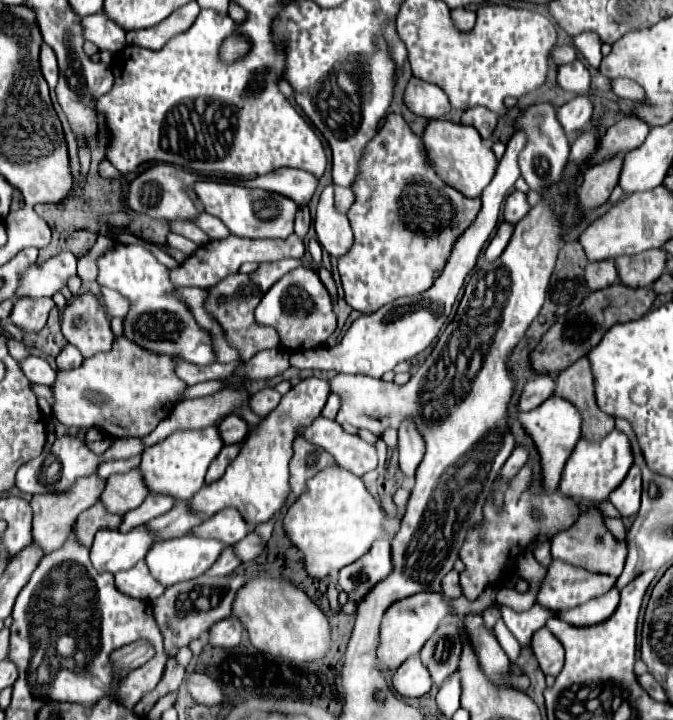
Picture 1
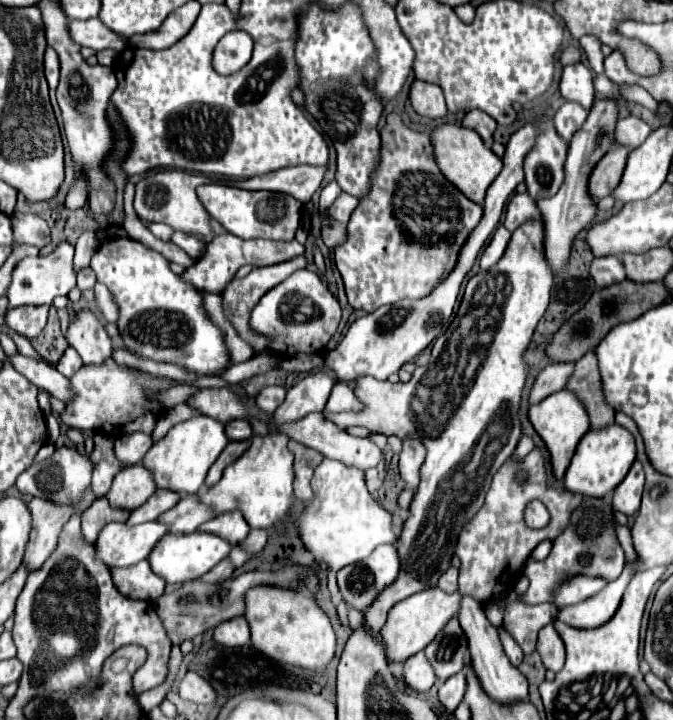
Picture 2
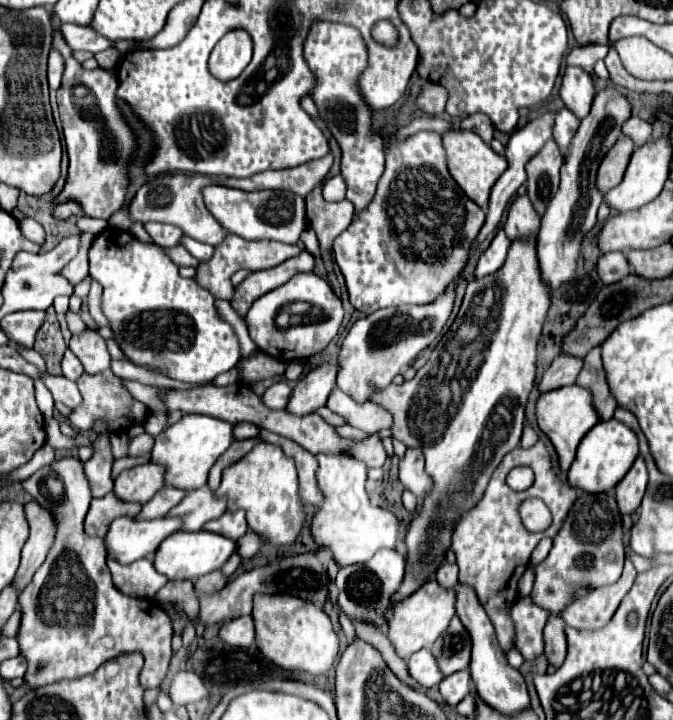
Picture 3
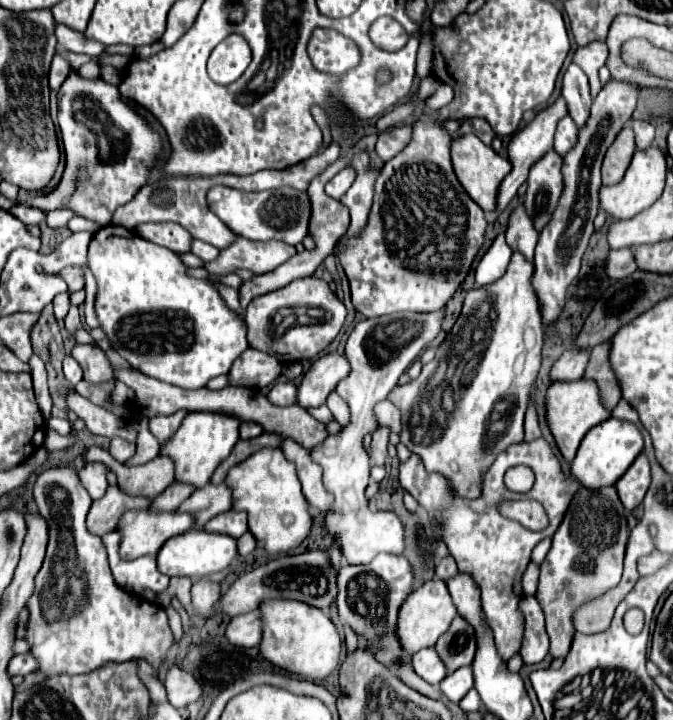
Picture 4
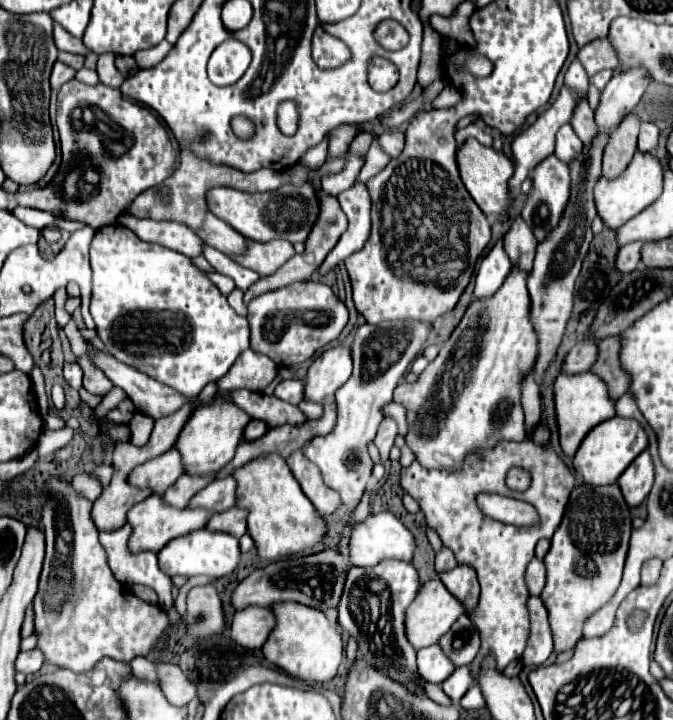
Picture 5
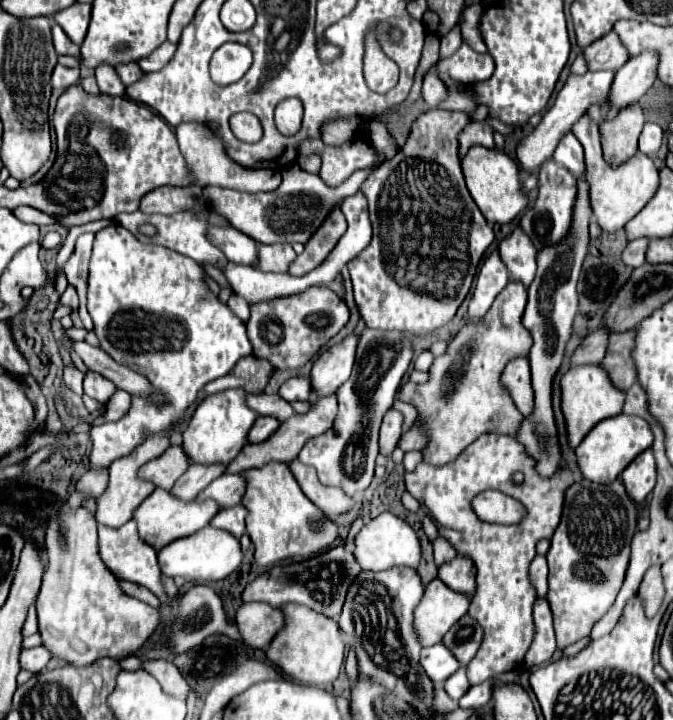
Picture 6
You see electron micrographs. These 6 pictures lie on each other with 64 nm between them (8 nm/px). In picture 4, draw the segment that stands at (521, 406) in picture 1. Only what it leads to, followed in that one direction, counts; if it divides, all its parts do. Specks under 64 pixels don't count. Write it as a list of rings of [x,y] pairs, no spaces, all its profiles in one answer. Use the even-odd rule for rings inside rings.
[[[576,348],[566,350],[554,362],[554,366],[550,370],[550,382],[572,382],[572,380],[580,380],[584,376],[586,362],[588,362],[588,352],[586,350],[576,350]]]

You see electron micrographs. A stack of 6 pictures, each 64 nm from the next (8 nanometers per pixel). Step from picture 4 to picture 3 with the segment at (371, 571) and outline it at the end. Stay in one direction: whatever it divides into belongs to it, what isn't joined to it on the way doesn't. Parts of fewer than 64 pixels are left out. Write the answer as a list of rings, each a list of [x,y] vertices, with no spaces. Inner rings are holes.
[[[382,548],[378,550],[370,562],[364,564],[354,564],[354,566],[346,566],[338,570],[336,576],[336,586],[338,586],[338,604],[340,608],[352,618],[366,618],[372,624],[384,626],[386,618],[380,616],[382,610],[388,610],[390,606],[390,596],[398,590],[398,586],[402,584],[406,572],[406,562],[404,556],[398,550],[390,550],[390,548]]]

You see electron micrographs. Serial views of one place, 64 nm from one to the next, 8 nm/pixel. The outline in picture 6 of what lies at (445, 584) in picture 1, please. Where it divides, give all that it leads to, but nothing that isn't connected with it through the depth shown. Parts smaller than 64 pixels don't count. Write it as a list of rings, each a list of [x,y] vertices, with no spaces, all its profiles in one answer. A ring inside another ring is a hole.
[[[438,536],[436,542],[434,542],[434,558],[436,558],[436,564],[442,566],[442,564],[454,560],[454,556],[456,556],[456,550],[442,536]]]

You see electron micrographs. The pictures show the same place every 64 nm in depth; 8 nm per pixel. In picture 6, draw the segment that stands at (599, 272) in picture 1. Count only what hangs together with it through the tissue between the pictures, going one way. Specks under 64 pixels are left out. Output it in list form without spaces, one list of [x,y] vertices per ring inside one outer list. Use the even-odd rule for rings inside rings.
[[[648,238],[632,240],[622,252],[622,262],[630,268],[642,266],[646,262],[646,246],[648,246]]]

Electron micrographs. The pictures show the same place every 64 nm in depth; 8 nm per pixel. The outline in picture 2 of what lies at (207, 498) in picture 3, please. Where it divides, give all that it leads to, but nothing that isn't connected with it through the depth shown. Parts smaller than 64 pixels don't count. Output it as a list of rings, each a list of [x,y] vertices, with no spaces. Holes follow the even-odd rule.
[[[194,494],[180,498],[180,502],[172,510],[164,512],[158,522],[166,524],[170,534],[190,534],[196,532],[198,526],[208,522],[210,518],[214,518],[214,512]]]

